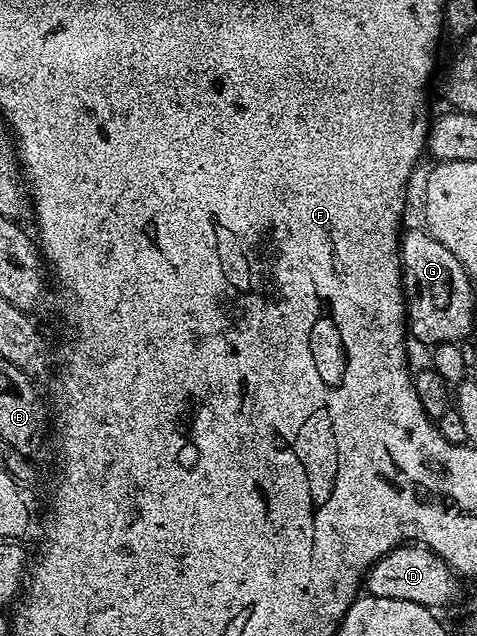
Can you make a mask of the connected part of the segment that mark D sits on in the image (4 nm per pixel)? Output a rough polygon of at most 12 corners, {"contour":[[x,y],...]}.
{"contour":[[416,543],[378,559],[366,589],[440,611],[461,578]]}

